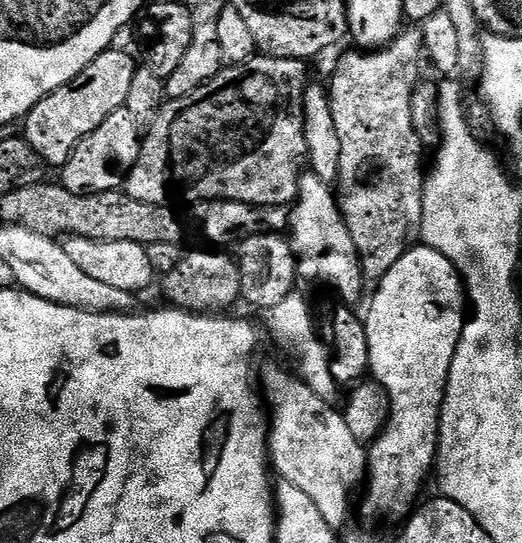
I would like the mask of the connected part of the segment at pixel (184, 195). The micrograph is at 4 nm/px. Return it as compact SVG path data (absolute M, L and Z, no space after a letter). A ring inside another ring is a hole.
M256 54L245 60L243 64L232 64L225 67L214 79L205 82L198 90L194 90L177 100L168 100L160 109L153 124L143 133L138 162L134 162L128 179L124 182L123 191L127 192L130 198L147 204L233 200L234 202L257 204L258 206L295 205L300 195L302 173L305 171L308 158L306 134L304 133L304 92L310 83L308 67L309 65L303 60L282 60L279 56Z

